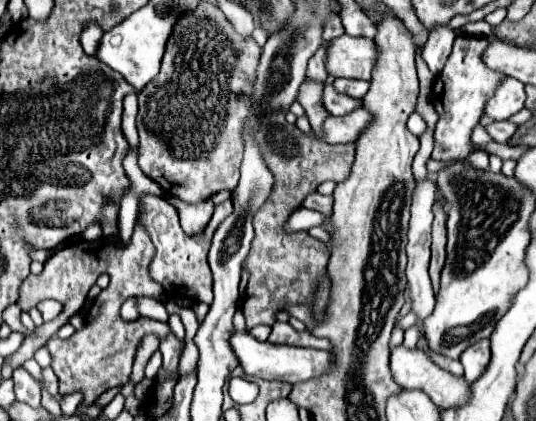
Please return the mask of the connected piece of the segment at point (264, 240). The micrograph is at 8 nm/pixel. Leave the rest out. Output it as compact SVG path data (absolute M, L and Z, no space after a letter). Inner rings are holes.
M282 111L266 113L262 119L262 135L256 135L266 165L276 177L274 191L270 199L260 207L258 217L254 217L254 241L250 255L244 267L250 271L250 281L246 287L246 299L242 305L242 313L246 317L248 329L256 325L274 325L276 313L282 311L286 305L310 305L318 281L326 275L326 265L330 259L330 249L308 235L308 231L294 231L288 233L284 229L288 217L302 205L302 201L318 189L320 183L332 179L340 183L350 175L350 167L354 163L354 145L328 145L318 141L312 135L302 133L296 125L290 125L284 119ZM258 249L260 249L260 299L258 299Z

